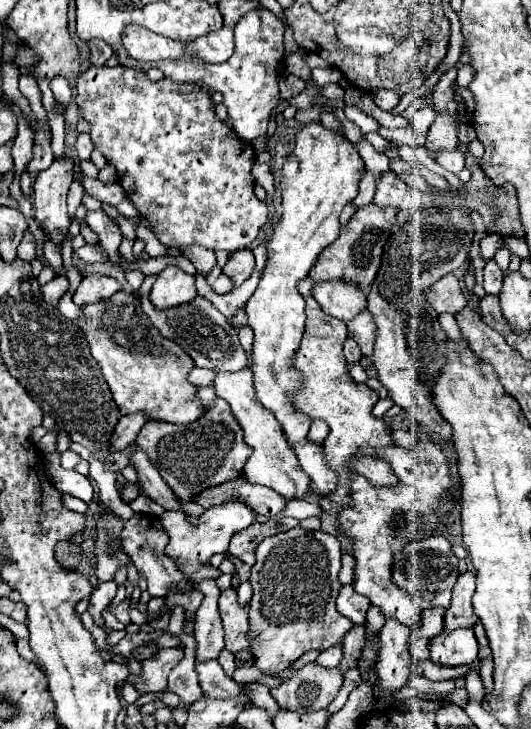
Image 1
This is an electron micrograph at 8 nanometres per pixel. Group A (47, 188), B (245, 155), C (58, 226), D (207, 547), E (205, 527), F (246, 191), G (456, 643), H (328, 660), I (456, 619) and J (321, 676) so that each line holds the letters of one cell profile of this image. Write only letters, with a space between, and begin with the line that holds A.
A C
B F
D E
G
H
I
J

